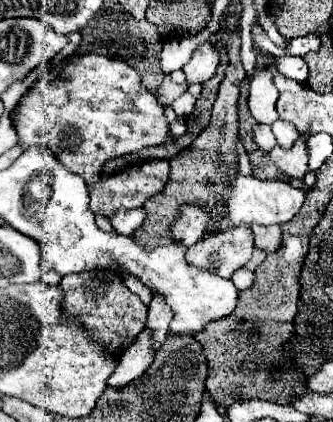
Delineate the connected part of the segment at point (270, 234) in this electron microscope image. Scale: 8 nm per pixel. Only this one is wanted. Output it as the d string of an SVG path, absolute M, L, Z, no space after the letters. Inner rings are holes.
M252 226L254 244L264 252L274 252L282 244L282 230L280 226Z

